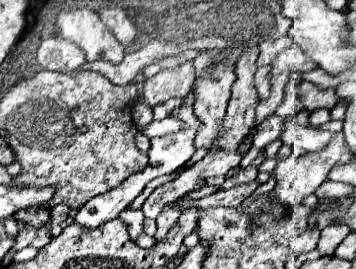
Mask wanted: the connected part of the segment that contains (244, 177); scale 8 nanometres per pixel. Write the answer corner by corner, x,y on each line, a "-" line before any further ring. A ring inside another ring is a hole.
252,164
252,166
248,166
248,168
240,170
238,174
234,174
234,176
230,176
230,178
226,178
226,180
224,180
224,184
222,184
222,188
226,190
226,188
238,186
238,184
250,184
250,182
254,182
254,180
256,180
256,174
258,174
258,168

